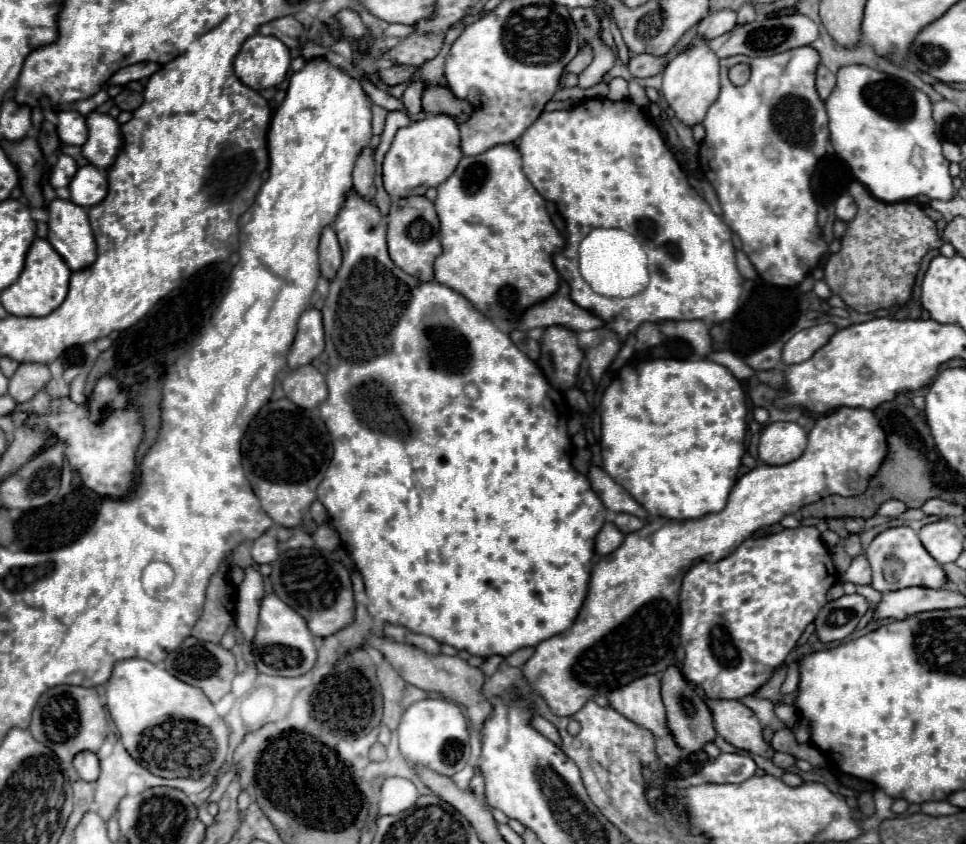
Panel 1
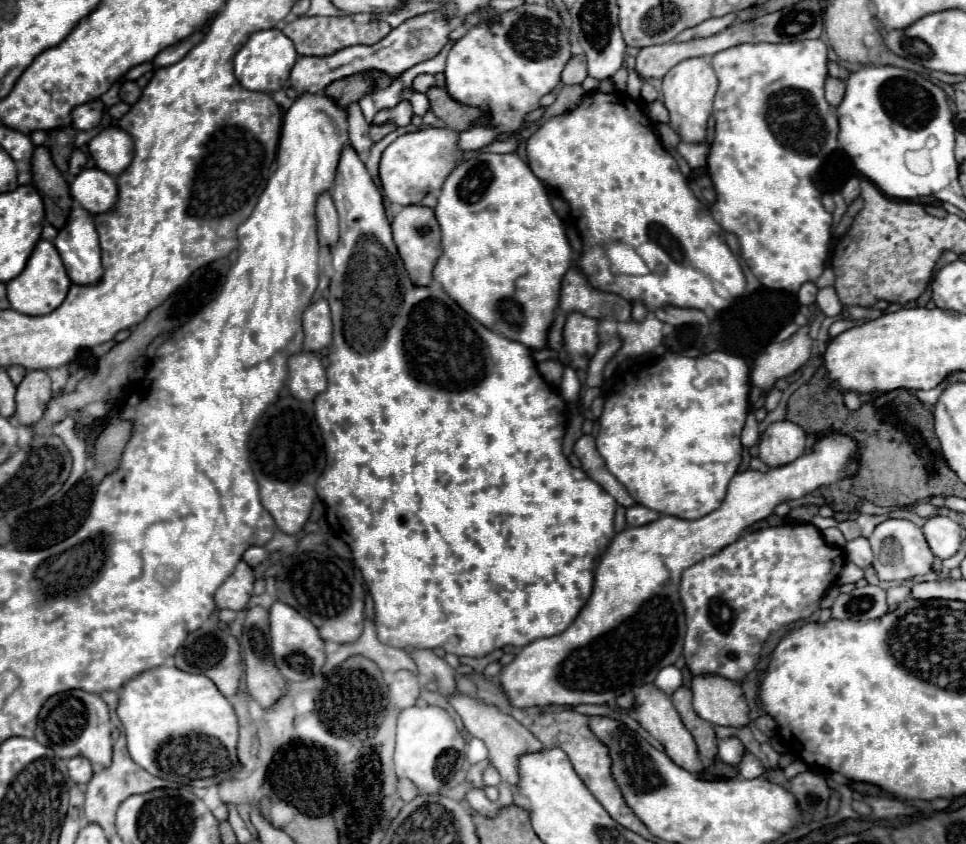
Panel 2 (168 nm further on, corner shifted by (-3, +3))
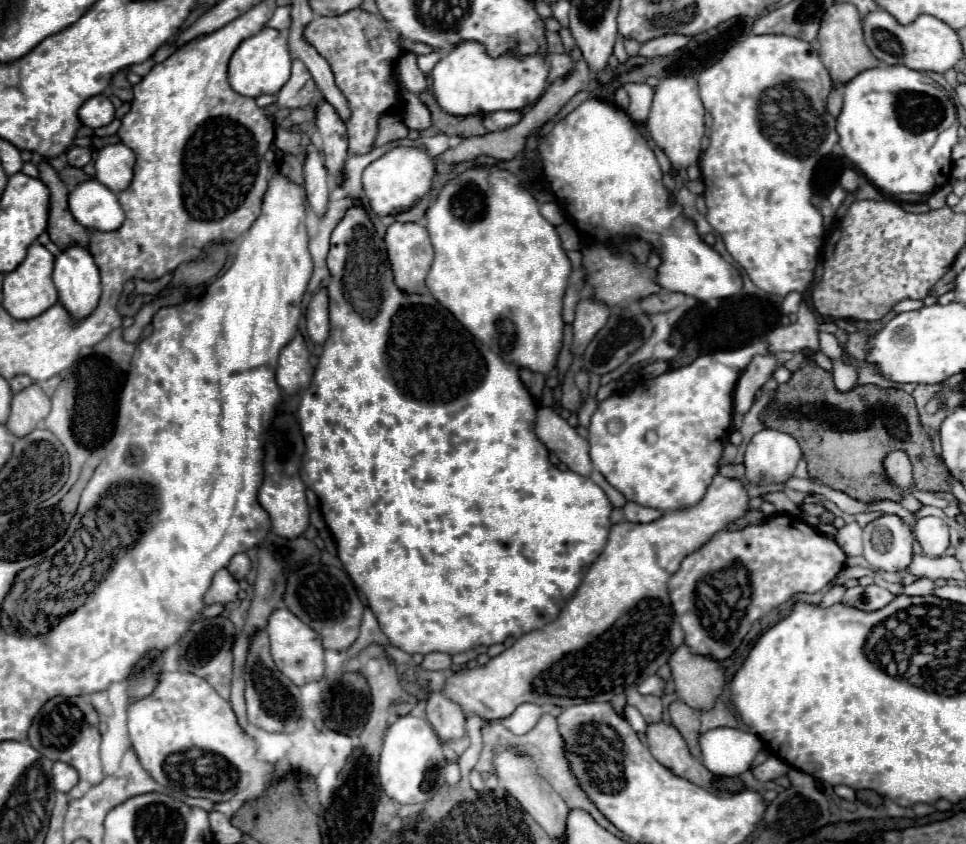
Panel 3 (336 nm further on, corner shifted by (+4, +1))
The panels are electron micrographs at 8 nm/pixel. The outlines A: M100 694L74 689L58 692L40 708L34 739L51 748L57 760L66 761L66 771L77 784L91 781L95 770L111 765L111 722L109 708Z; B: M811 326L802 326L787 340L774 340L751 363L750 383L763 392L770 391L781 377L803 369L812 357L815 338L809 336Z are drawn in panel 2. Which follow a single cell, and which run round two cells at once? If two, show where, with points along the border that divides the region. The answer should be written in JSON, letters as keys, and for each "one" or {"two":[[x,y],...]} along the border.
{"A":{"two":[[66,761],[77,755],[84,756],[95,769]]},"B":"one"}

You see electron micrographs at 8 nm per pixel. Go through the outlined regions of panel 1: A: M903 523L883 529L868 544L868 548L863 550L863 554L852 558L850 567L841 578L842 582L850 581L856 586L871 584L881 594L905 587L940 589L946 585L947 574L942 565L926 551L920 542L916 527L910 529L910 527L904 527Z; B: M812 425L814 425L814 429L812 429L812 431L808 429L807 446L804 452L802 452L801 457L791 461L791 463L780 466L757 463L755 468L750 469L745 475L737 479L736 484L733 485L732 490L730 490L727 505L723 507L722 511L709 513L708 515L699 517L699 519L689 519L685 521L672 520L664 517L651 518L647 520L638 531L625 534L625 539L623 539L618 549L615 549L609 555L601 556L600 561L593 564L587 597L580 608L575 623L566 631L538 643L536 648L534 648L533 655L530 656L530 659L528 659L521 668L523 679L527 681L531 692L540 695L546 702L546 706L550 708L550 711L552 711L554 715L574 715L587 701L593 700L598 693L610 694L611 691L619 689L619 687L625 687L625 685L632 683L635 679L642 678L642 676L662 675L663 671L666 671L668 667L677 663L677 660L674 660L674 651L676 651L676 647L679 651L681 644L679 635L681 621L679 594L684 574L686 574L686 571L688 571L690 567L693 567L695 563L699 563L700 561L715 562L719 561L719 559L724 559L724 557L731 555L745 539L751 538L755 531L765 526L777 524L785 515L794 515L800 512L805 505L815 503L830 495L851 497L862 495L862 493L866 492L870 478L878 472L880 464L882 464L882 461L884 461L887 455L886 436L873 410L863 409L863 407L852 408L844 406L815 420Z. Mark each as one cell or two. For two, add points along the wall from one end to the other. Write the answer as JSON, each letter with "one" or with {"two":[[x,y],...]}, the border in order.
{"A":{"two":[[864,553],[871,570],[871,583]]},"B":"one"}

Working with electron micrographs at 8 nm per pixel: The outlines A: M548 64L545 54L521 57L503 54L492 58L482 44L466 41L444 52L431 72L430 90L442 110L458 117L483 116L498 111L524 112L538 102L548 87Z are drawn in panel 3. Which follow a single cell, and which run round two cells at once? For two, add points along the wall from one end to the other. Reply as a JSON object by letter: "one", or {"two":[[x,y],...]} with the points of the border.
{"A":"one"}

